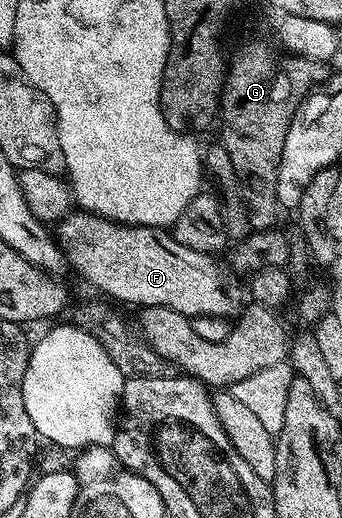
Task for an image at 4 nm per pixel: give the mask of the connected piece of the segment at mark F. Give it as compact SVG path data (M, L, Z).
M69 213L56 224L55 238L67 263L95 290L121 303L134 303L137 309L166 307L190 317L230 314L233 299L212 254L181 245L165 229L116 223L94 213L77 214Z

